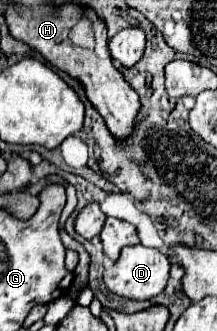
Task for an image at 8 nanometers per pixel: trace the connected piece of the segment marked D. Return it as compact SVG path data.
M132 245L132 247L126 247L120 251L118 261L104 271L102 281L108 287L108 291L112 291L114 295L120 295L126 299L136 299L136 301L152 299L164 291L166 281L170 277L168 271L170 271L170 263L158 249L148 249L144 245Z

